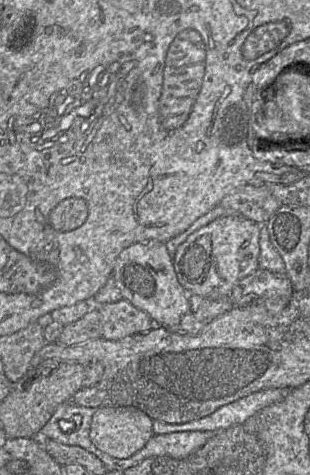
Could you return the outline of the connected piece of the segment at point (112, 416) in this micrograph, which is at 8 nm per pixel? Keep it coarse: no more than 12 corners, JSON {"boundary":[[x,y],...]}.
{"boundary":[[101,407],[90,439],[126,459],[154,435],[135,407]]}

